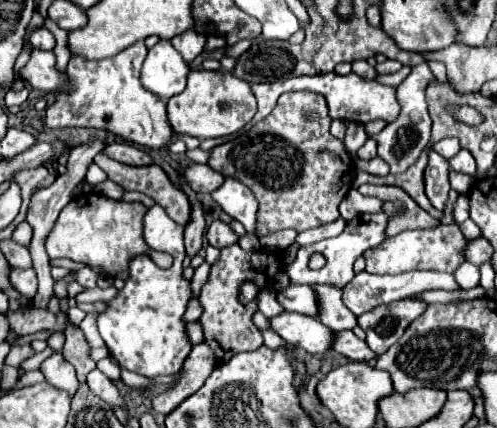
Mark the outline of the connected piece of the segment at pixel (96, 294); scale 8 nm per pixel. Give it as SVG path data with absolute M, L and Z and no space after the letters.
M98 287L86 289L80 292L76 297L78 304L80 303L94 303L96 301L109 301L117 294L117 288L99 289Z

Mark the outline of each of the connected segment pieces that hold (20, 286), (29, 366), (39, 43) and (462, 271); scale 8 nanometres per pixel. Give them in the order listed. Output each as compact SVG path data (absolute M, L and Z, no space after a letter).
M11 268L11 284L25 296L25 298L33 298L37 292L37 276L35 270L19 270L19 268Z
M47 346L43 352L35 354L35 356L29 358L29 360L25 360L25 364L21 364L21 368L23 368L23 370L37 370L37 368L41 366L41 362L51 356L51 352L53 352L53 350L49 350L49 346Z
M41 26L39 30L35 30L29 40L31 40L33 48L39 48L39 50L53 50L55 48L55 36L45 26Z
M463 262L457 272L453 272L453 278L461 288L473 288L479 284L479 268L469 262Z

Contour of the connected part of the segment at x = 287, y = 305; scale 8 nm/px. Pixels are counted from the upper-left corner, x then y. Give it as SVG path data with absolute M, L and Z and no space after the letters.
M289 286L277 294L277 300L285 310L313 318L319 316L319 298L311 286Z

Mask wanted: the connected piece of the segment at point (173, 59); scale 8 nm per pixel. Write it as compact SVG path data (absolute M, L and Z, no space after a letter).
M161 40L149 50L143 62L141 84L145 86L145 90L167 102L171 96L185 90L187 74L189 66L181 58L181 54L171 46L169 40Z

